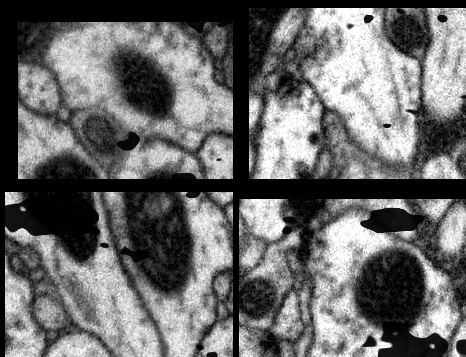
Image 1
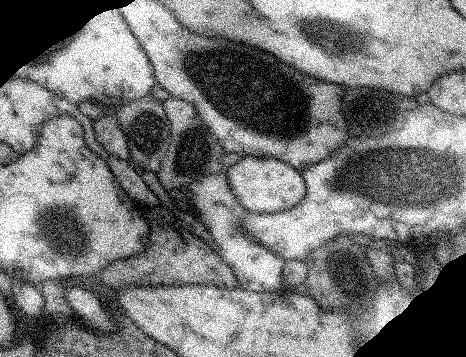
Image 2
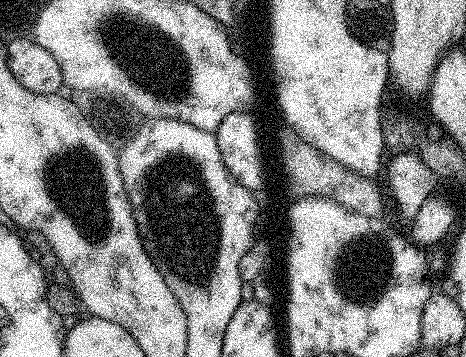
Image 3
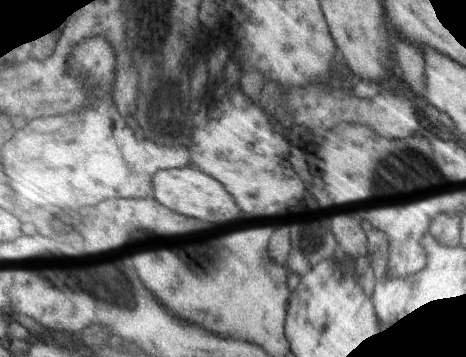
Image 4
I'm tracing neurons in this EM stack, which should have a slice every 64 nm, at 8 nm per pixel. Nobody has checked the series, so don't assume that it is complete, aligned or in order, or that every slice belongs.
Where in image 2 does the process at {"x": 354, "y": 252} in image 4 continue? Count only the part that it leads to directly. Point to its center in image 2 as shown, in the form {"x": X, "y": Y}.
{"x": 107, "y": 132}

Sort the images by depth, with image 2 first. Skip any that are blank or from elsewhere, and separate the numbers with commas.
2, 3, 1, 4

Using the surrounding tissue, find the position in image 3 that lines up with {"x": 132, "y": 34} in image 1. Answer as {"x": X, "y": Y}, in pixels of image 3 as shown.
{"x": 138, "y": 12}

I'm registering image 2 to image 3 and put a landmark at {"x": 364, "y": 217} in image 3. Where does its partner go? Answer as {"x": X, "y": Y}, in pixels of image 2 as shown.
{"x": 102, "y": 266}

